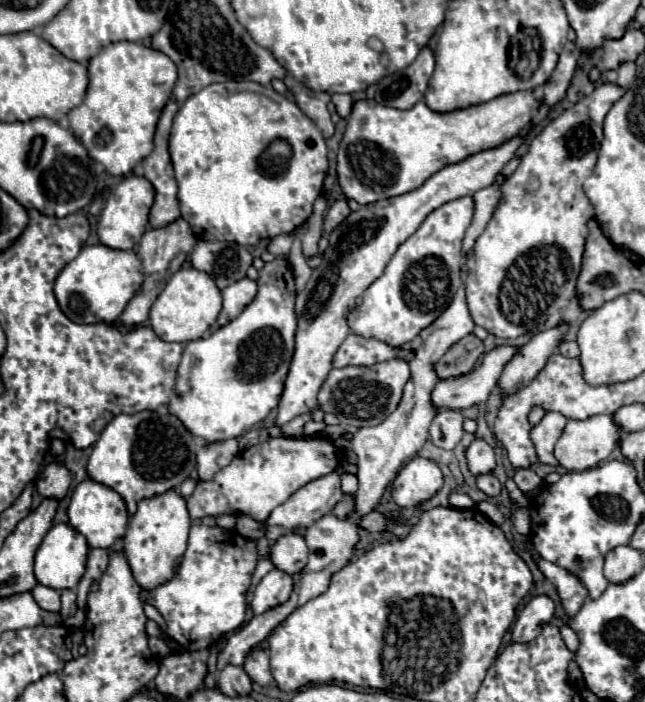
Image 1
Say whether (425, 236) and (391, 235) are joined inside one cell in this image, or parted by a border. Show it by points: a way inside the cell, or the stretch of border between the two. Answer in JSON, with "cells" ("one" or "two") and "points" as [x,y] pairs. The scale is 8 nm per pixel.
{"cells":"two","points":[[383,274],[399,246],[407,238],[415,234],[425,221],[425,218],[433,210],[447,203]]}

